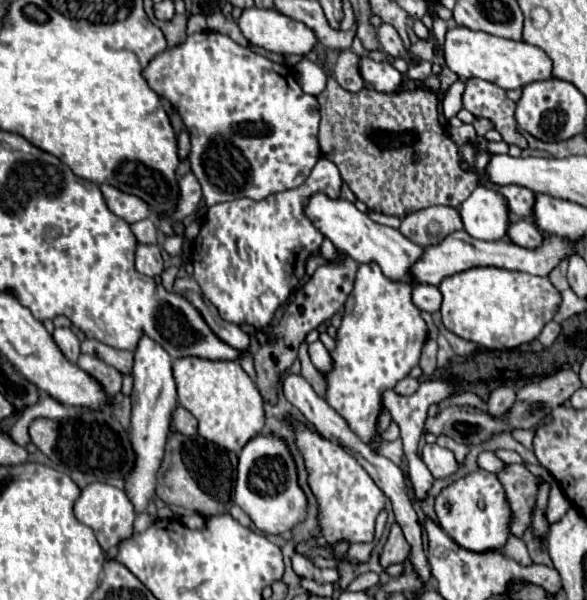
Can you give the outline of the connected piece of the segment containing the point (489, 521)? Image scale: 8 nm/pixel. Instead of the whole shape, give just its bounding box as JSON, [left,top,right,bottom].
[434,470,512,552]

